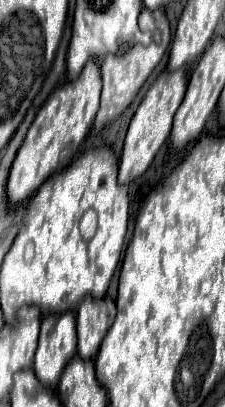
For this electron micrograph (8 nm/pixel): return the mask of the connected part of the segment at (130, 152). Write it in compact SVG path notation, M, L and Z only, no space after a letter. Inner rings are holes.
M181 68L177 72L167 72L165 70L149 86L149 90L143 96L137 112L133 114L129 130L127 130L125 146L123 146L123 152L121 152L121 164L119 164L119 182L121 184L129 184L133 178L139 178L149 168L155 154L165 144L165 140L171 132L171 122L173 122L173 116L175 116L177 108L183 102L185 88L187 88L187 70L185 68Z

